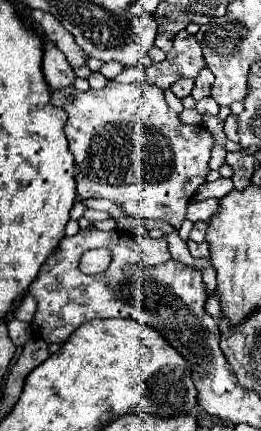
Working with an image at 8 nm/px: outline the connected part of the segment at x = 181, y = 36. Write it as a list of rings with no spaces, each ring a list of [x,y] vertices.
[[[181,30],[175,36],[173,48],[166,59],[153,63],[146,69],[147,81],[155,82],[165,90],[179,78],[195,78],[203,66],[205,62],[195,36],[187,30]]]

